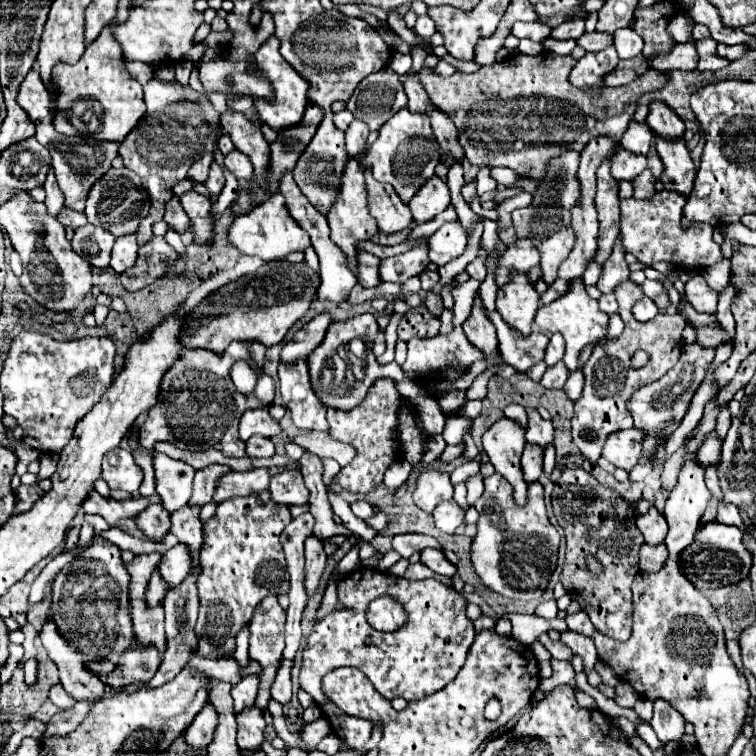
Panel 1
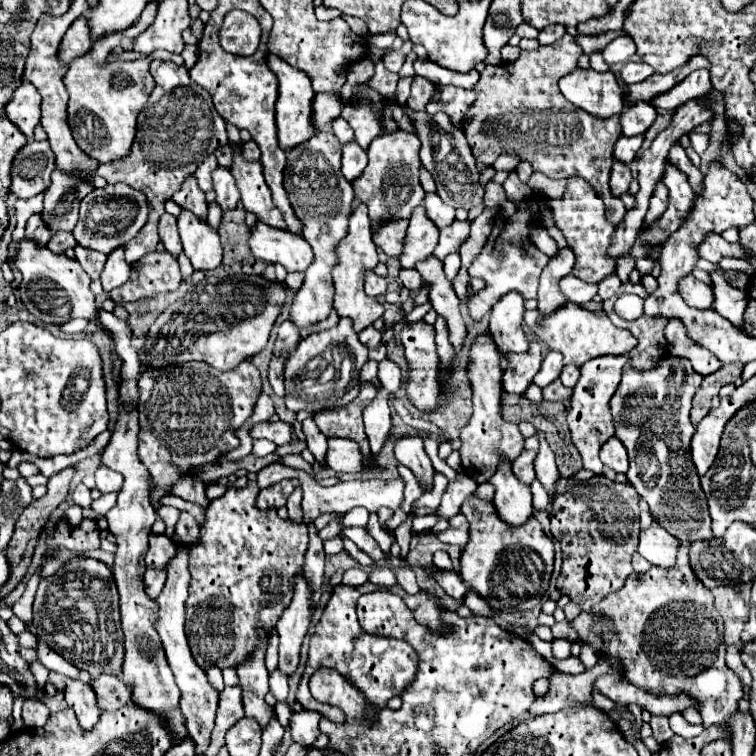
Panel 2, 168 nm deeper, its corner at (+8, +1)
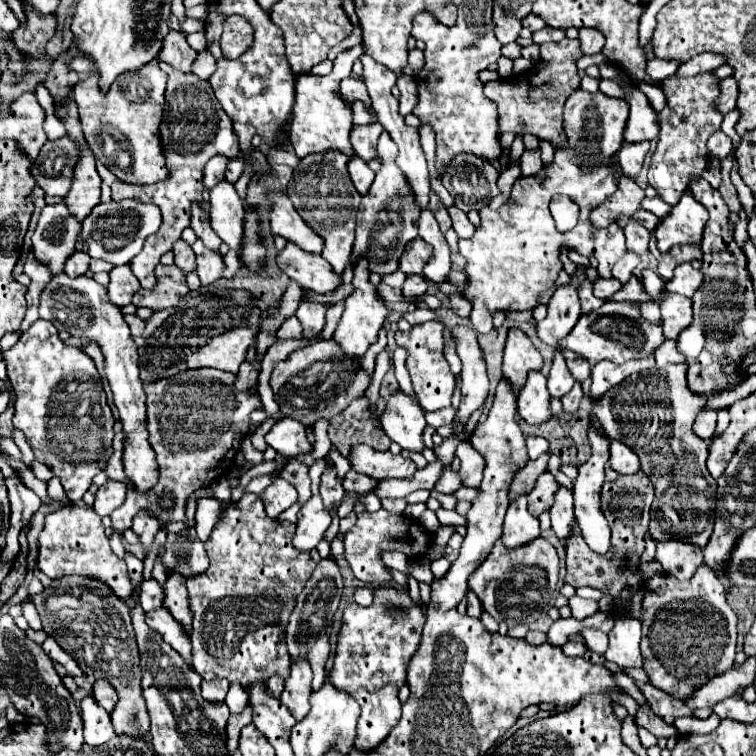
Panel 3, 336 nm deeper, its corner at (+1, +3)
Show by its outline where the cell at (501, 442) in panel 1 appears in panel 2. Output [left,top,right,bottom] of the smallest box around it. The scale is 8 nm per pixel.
[489,458,533,526]

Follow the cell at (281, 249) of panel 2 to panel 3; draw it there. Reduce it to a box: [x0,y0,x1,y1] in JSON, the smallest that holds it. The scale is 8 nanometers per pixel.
[276,244,342,294]

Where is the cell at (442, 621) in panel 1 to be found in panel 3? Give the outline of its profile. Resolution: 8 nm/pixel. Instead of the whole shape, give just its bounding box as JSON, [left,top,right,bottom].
[328,588,424,752]

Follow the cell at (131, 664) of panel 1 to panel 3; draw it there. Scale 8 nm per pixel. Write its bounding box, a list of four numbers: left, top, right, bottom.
[92,680,118,712]

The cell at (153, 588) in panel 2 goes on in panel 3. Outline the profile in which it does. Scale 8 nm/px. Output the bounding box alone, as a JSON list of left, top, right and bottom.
[138,578,162,612]

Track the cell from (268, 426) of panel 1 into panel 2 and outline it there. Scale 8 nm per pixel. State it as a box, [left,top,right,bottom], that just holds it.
[249,422,291,446]

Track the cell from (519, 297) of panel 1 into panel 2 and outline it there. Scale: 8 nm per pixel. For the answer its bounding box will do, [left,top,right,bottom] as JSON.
[489,292,529,354]

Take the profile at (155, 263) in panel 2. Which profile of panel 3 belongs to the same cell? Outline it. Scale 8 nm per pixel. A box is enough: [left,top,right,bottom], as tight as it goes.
[132,264,190,310]

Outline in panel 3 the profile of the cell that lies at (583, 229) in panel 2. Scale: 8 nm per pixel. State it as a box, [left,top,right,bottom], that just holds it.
[458,90,626,334]

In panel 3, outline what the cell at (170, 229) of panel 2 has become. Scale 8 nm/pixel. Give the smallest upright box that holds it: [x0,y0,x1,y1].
[174,240,196,274]

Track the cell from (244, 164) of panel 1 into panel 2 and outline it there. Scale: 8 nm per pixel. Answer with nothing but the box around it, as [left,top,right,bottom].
[213,166,239,210]

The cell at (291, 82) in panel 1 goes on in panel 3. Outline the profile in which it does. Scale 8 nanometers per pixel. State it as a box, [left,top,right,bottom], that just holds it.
[290,44,364,158]

